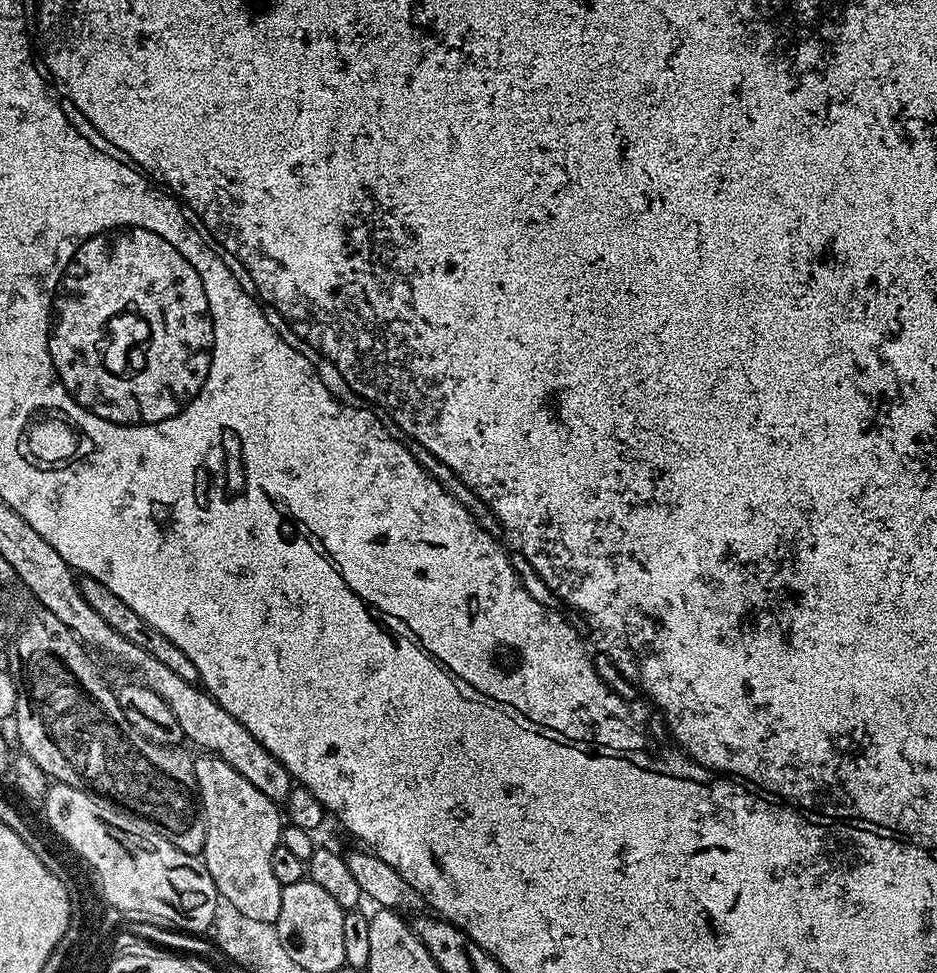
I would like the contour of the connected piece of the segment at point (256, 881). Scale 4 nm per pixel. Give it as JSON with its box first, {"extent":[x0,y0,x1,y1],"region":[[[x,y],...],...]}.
{"extent":[192,754,283,924],"region":[[[200,754],[193,759],[192,765],[206,818],[202,859],[210,878],[214,878],[219,899],[231,902],[249,918],[275,924],[283,892],[278,878],[274,878],[274,869],[270,867],[270,858],[282,842],[282,812],[277,801],[246,782],[246,778],[222,762],[222,758]]]}

